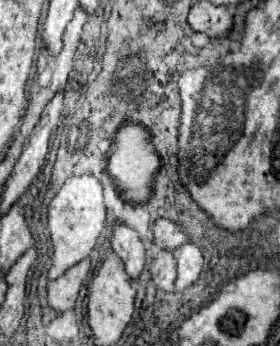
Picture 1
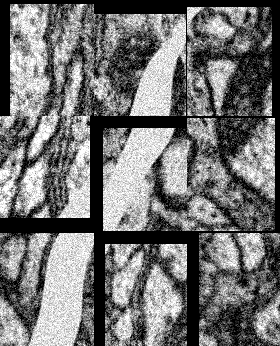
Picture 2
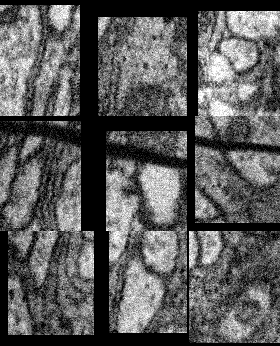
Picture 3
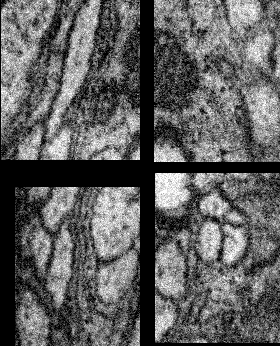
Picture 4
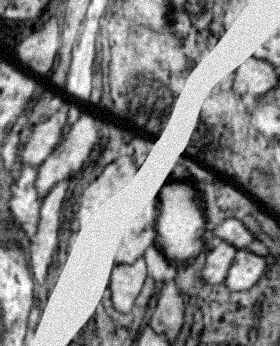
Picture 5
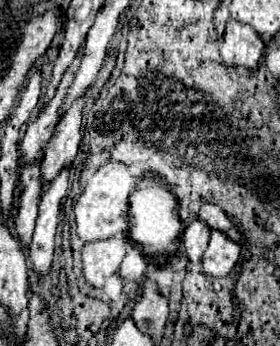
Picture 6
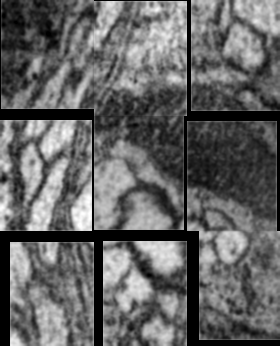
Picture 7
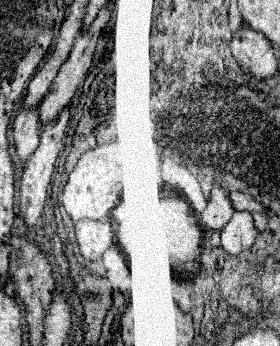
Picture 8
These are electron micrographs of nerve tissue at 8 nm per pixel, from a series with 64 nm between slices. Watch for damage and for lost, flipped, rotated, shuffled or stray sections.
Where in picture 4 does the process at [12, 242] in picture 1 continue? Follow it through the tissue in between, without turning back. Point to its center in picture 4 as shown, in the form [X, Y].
[56, 154]

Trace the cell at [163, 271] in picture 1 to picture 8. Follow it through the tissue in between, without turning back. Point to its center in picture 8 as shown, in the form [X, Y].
[218, 212]

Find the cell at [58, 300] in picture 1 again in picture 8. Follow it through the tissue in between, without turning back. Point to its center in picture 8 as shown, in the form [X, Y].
[94, 239]

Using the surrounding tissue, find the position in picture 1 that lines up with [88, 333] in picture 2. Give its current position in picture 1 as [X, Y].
[34, 339]

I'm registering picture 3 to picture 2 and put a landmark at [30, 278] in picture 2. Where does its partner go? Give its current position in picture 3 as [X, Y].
[36, 274]

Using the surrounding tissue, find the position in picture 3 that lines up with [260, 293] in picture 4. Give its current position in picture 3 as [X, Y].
[237, 299]

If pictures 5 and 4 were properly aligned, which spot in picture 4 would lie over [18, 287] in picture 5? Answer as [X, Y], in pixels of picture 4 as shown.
[35, 305]

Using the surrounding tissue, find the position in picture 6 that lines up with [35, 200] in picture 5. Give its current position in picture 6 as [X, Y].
[31, 214]

